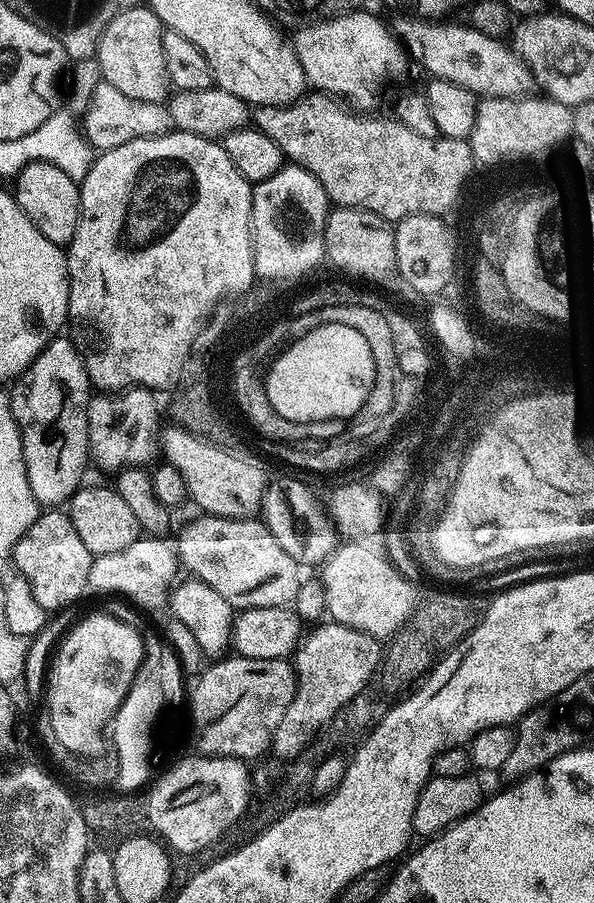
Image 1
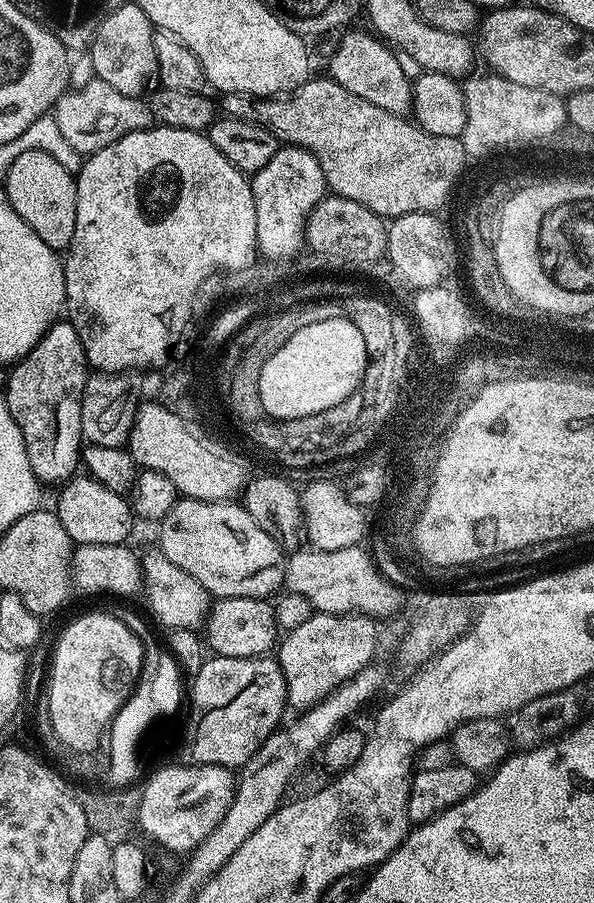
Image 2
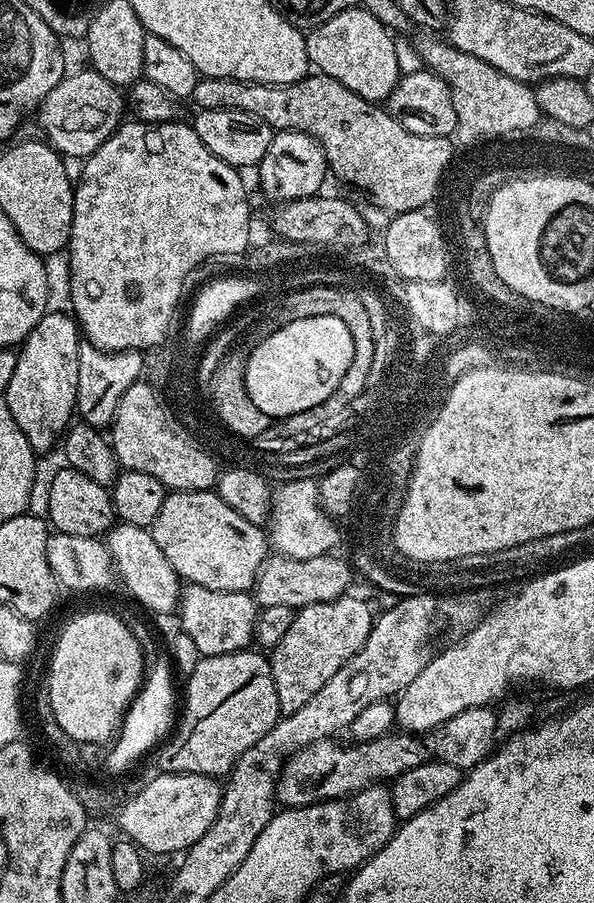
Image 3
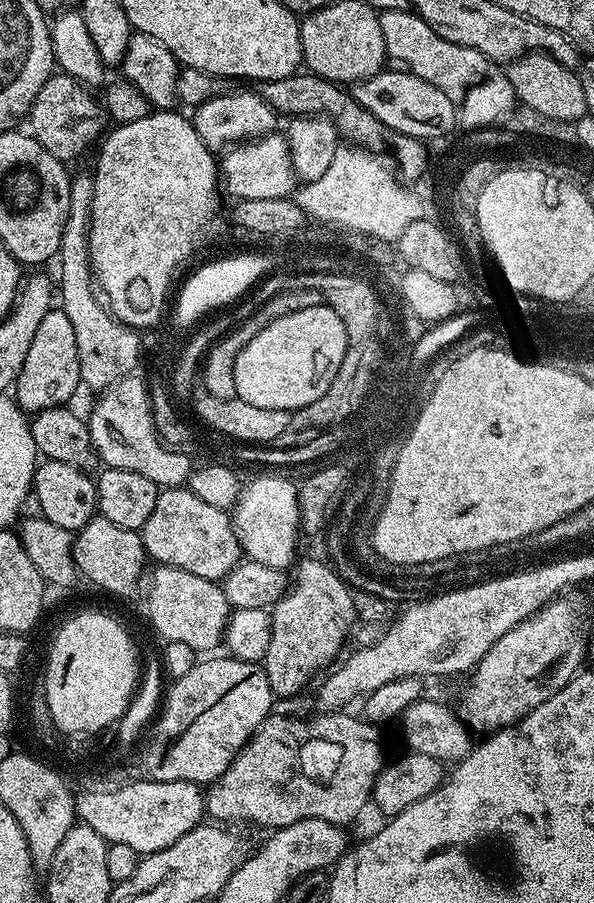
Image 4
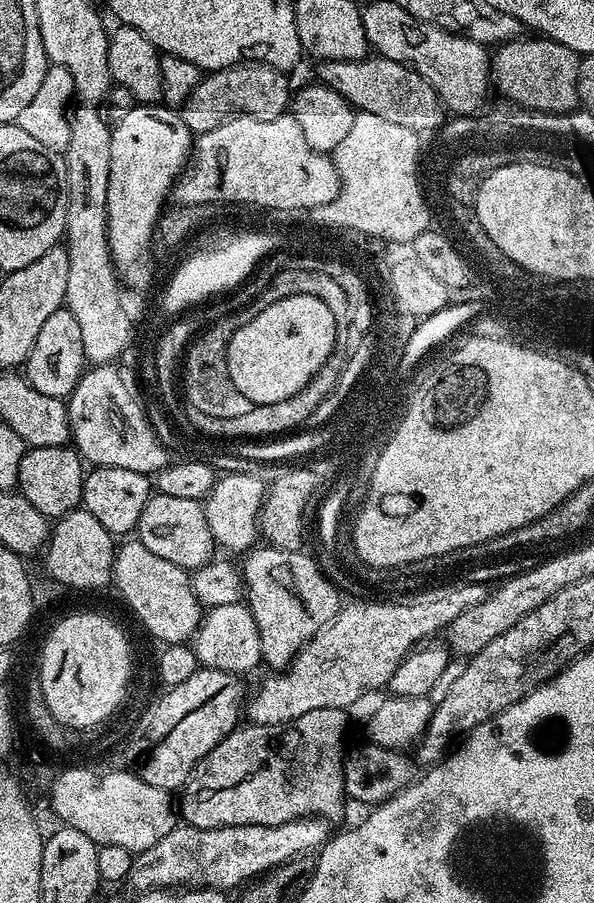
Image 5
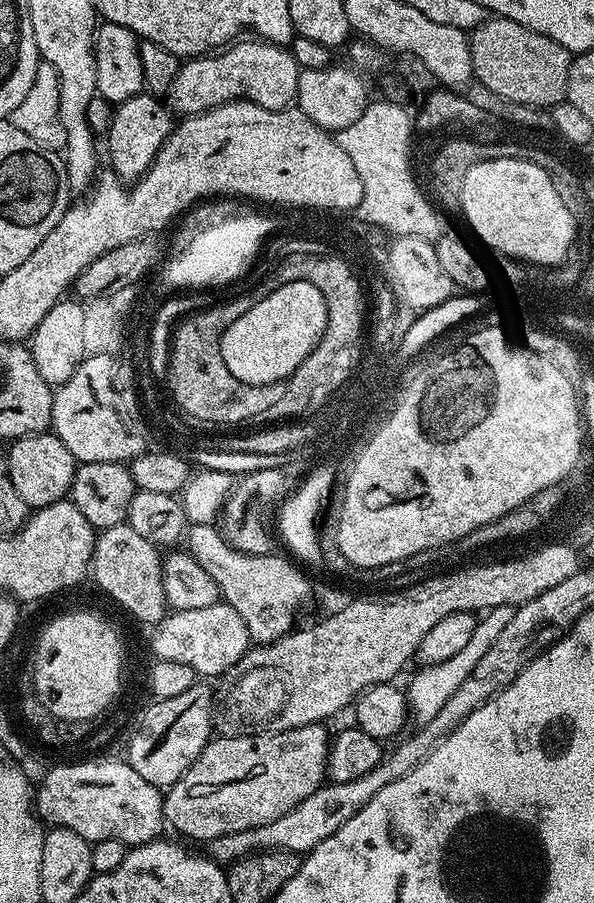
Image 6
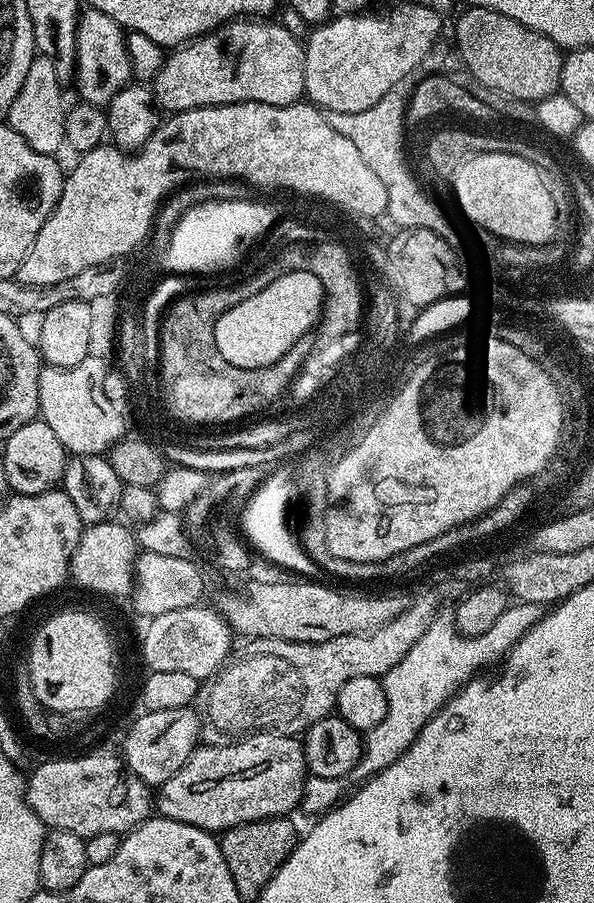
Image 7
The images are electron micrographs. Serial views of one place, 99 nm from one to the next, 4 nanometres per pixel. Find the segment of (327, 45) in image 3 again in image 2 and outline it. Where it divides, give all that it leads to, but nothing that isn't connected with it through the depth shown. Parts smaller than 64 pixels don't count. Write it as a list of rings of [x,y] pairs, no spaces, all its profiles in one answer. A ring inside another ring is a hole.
[[[350,34],[341,42],[330,62],[329,75],[371,105],[379,106],[395,116],[405,117],[412,108],[411,77],[408,78],[398,60],[399,55],[387,43],[375,35],[366,34]]]

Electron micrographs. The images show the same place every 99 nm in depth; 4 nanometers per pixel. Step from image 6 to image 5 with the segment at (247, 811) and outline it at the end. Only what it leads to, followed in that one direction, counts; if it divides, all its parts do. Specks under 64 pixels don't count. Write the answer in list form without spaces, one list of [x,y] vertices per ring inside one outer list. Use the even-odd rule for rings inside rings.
[[[323,708],[322,710],[310,710],[310,714],[302,714],[300,718],[294,718],[285,724],[254,724],[245,723],[237,726],[232,732],[222,738],[214,750],[204,759],[199,769],[192,773],[187,784],[182,789],[182,795],[178,800],[178,812],[182,817],[183,823],[193,824],[195,828],[221,828],[222,826],[282,826],[282,822],[297,820],[303,816],[322,816],[329,822],[336,822],[336,819],[344,812],[346,805],[346,793],[344,791],[344,762],[346,751],[344,752],[344,735],[348,732],[349,713],[343,708]]]

